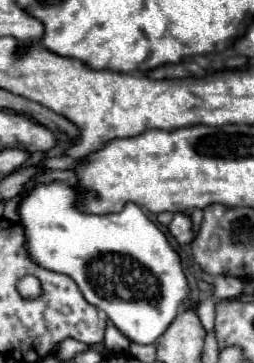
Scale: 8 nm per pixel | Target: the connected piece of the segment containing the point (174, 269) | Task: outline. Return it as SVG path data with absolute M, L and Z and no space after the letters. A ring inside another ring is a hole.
M51 182L33 186L23 198L19 214L19 222L27 230L27 248L31 250L31 258L35 258L35 262L47 270L71 276L83 298L103 310L107 318L135 344L155 344L177 316L181 304L189 298L191 290L179 254L173 250L171 242L159 230L159 226L153 224L147 214L133 202L129 202L117 214L83 214L75 206L75 188L67 182Z

